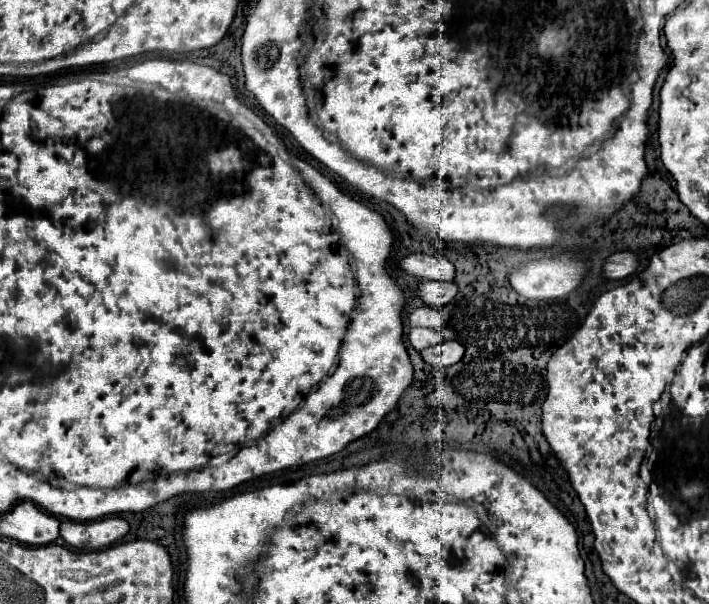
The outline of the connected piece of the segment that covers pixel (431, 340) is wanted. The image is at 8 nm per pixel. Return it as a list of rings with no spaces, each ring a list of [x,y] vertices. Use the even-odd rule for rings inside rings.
[[[410,329],[408,341],[416,351],[422,351],[430,345],[438,345],[442,339],[434,329]]]

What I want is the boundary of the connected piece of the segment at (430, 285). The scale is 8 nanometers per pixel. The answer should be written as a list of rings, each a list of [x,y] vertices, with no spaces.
[[[422,281],[418,287],[418,297],[430,307],[448,305],[458,293],[456,283],[440,283],[440,281]]]

